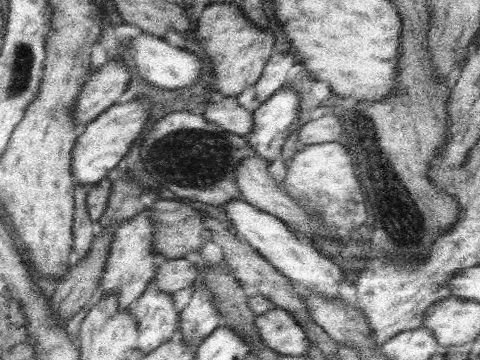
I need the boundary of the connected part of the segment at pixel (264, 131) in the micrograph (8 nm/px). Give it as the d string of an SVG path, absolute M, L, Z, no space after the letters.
M288 86L278 88L252 112L251 130L242 136L253 154L267 164L279 156L287 135L297 126L298 96Z

